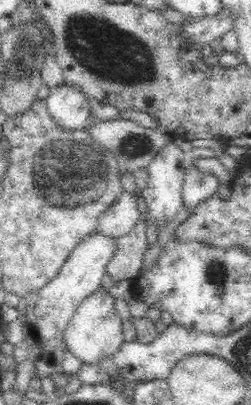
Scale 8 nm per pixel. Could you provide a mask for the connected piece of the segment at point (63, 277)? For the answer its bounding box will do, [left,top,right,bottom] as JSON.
[19,234,114,374]

